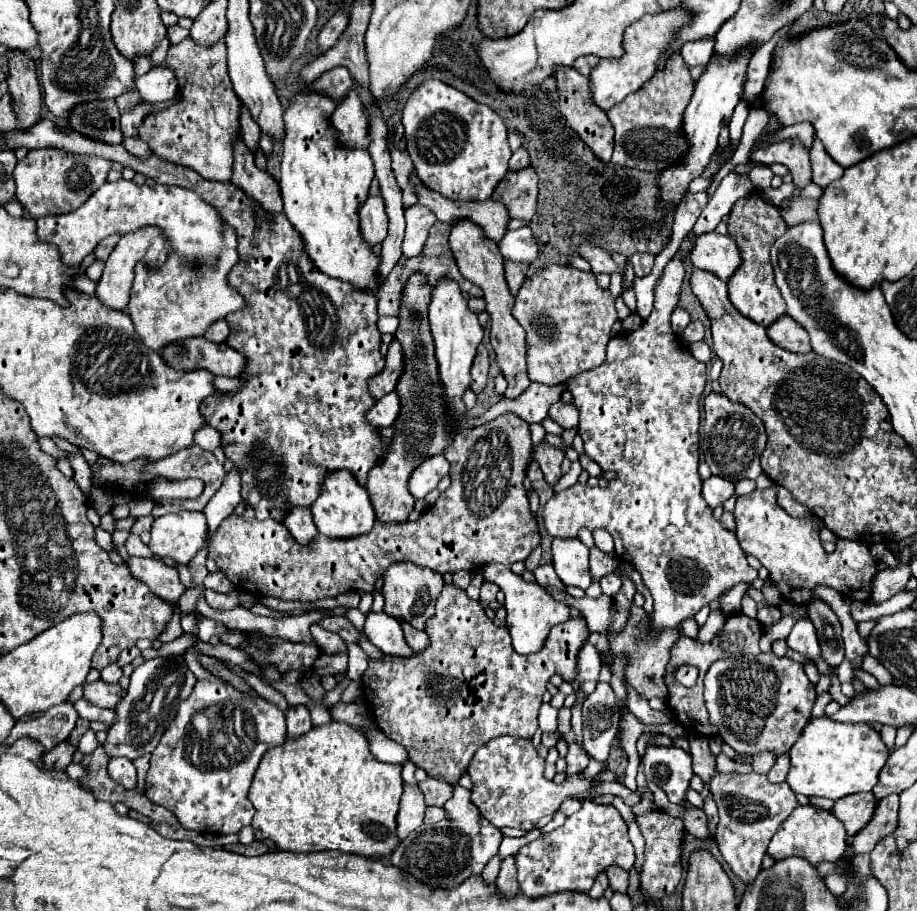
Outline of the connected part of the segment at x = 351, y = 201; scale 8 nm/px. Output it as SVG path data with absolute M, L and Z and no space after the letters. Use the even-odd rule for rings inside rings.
M302 91L300 95L292 99L290 107L286 109L284 113L284 123L286 123L284 157L282 157L282 173L278 181L282 203L284 203L282 213L288 217L292 227L302 235L306 255L322 273L326 273L328 277L346 281L360 291L376 293L380 289L380 279L378 279L380 255L374 255L372 245L364 241L360 233L360 221L358 221L358 207L362 205L362 201L366 201L370 183L374 179L372 157L368 149L344 149L338 145L336 133L328 125L328 117L336 109L336 105L338 101L330 97L322 97L320 93Z

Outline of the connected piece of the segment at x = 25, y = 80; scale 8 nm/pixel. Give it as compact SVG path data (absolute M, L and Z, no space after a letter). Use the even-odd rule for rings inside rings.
M26 55L10 57L8 65L8 95L16 115L16 129L26 131L40 121L42 93L36 79L36 65Z

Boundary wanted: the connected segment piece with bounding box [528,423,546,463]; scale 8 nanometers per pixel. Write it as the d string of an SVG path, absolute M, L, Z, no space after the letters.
M535 423L530 425L531 439L532 439L532 450L529 458L529 463L534 460L534 448L544 439L546 431L542 427L541 423Z

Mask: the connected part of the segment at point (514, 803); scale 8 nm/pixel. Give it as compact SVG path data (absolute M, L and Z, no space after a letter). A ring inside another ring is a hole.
M510 735L496 737L476 751L476 755L468 767L468 775L474 783L470 801L474 801L478 811L498 829L518 827L524 831L534 829L542 817L554 815L566 797L578 795L584 791L590 791L592 797L604 795L604 793L620 795L628 805L636 803L634 801L636 793L628 791L626 787L622 787L616 781L600 783L598 787L590 787L590 783L580 779L580 775L570 775L570 777L566 777L564 783L556 785L556 783L544 779L542 773L544 773L544 761L536 753L536 747L532 745L530 739L518 739L518 737L510 737ZM628 797L634 797L634 799L628 801Z

